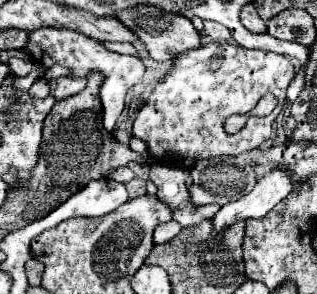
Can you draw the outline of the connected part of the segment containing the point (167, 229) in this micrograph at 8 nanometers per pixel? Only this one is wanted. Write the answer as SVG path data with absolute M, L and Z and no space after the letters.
M174 220L166 222L166 224L158 224L158 228L154 230L154 244L164 244L164 242L172 240L180 230L182 230L182 226Z

